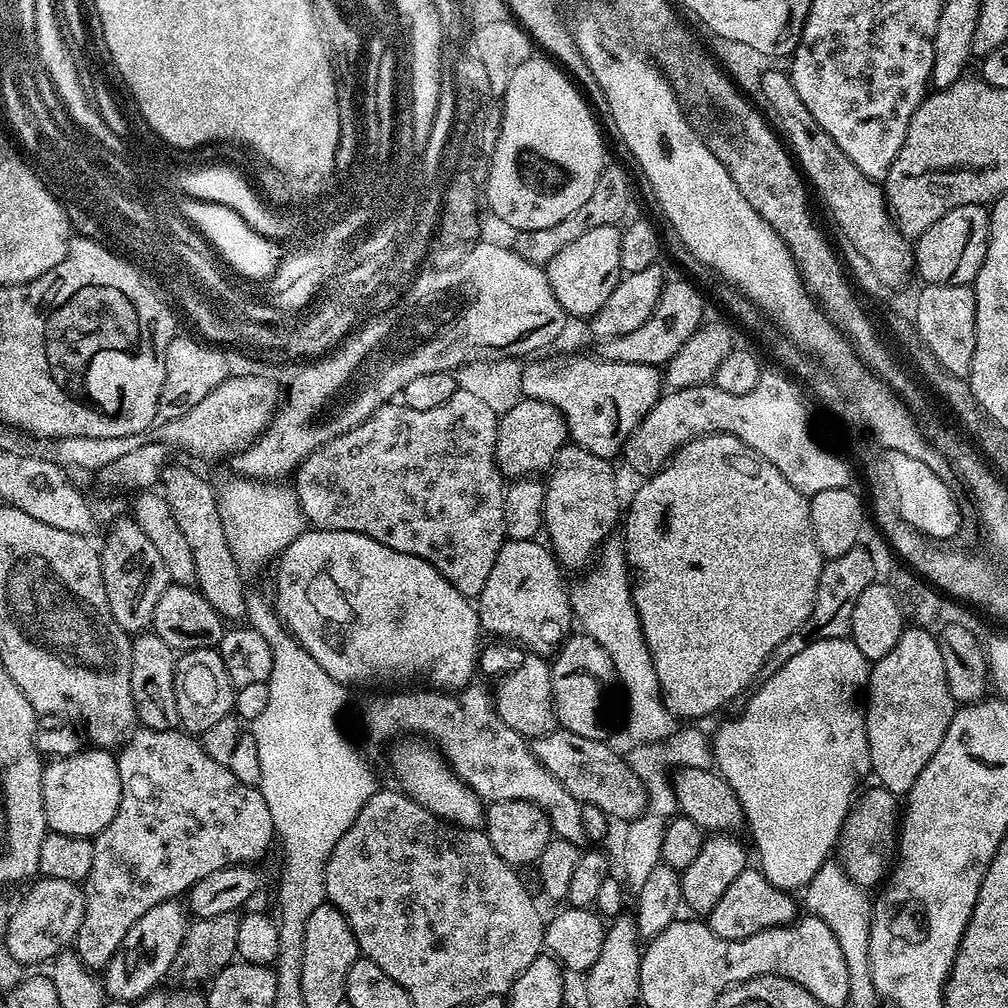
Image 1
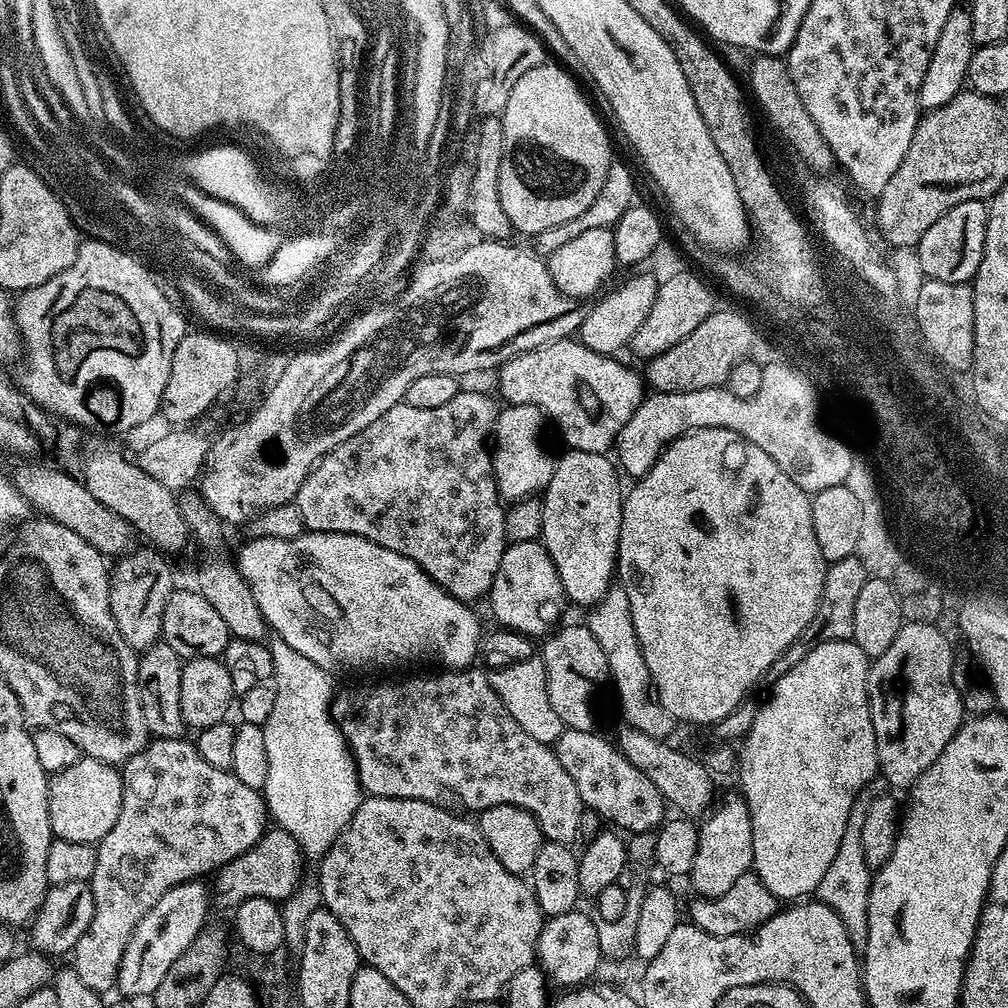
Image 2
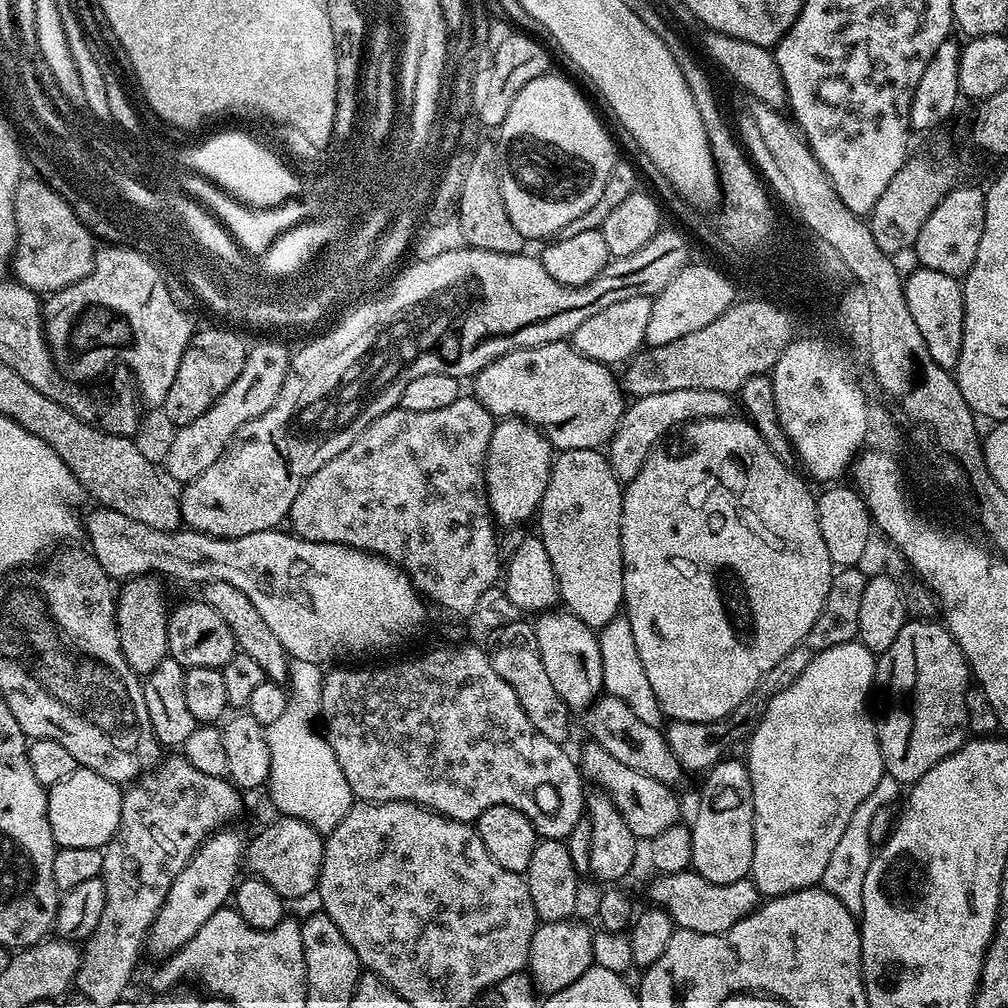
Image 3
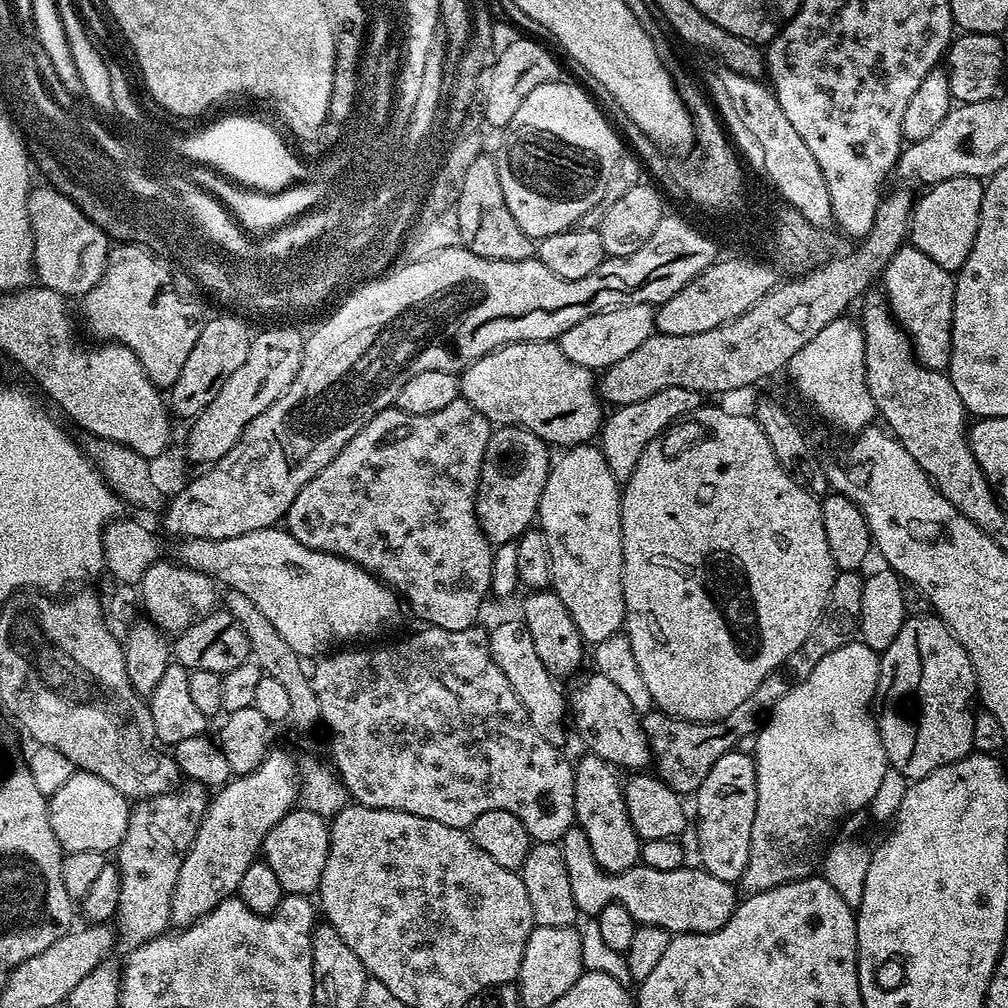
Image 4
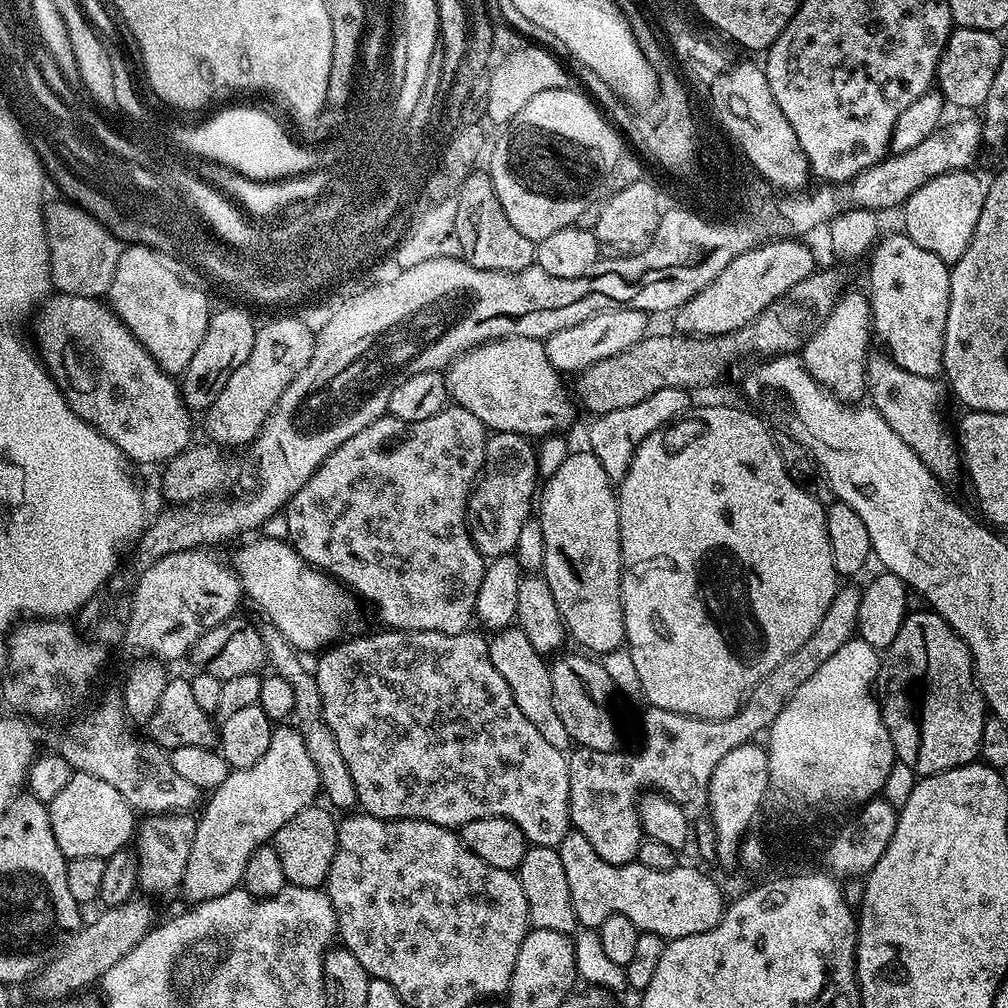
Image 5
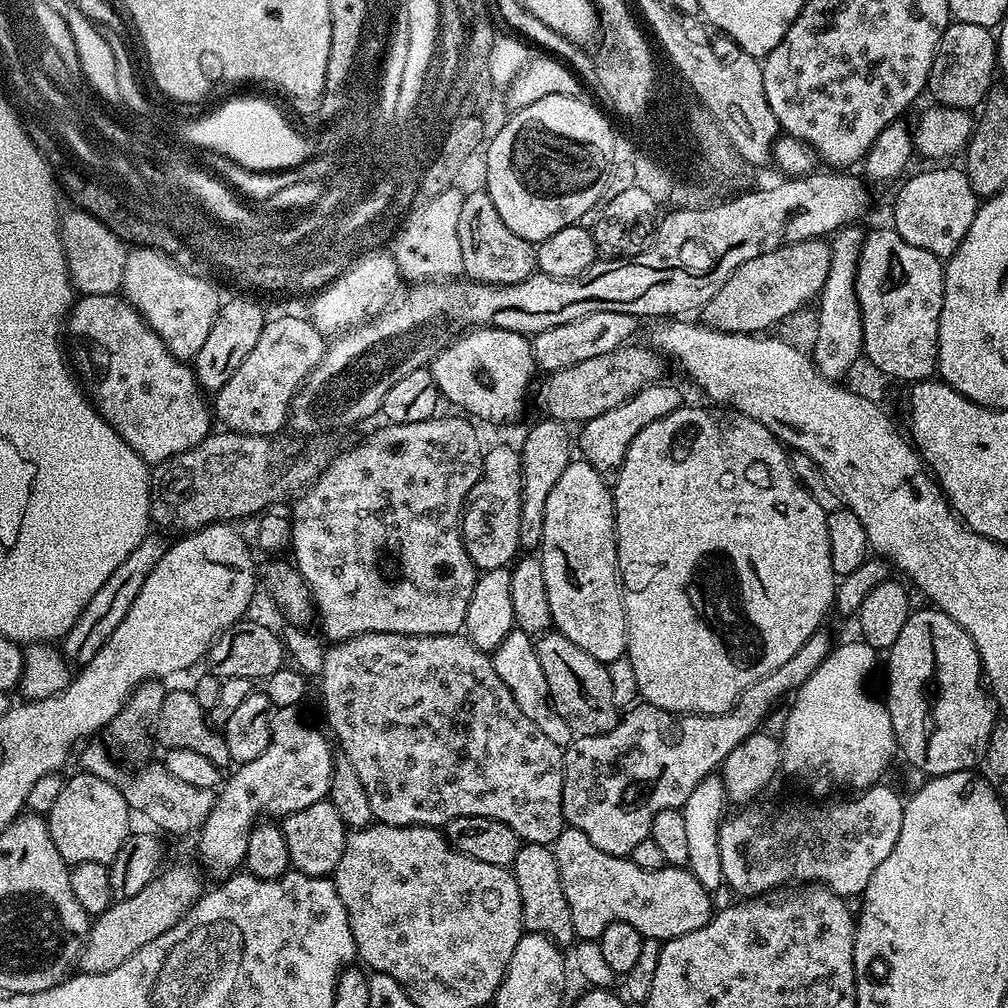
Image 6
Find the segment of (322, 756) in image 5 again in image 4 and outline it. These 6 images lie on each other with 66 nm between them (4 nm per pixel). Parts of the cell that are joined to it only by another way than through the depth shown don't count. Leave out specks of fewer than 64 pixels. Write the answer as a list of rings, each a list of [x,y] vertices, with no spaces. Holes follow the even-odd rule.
[[[229,591],[227,595],[226,610],[239,622],[242,630],[246,630],[248,647],[255,663],[259,664],[261,673],[282,682],[282,686],[288,692],[290,724],[293,724],[300,732],[312,732],[316,727],[319,729],[322,724],[320,718],[322,706],[318,706],[318,694],[314,694],[311,675],[307,671],[304,673],[304,668],[300,665],[303,664],[300,655],[293,650],[290,642],[286,642],[286,638],[282,638],[282,634],[278,634],[278,630],[274,630],[274,622],[270,622],[270,618],[266,618],[266,614],[262,614],[262,610],[258,610],[254,602],[246,598],[246,594]]]

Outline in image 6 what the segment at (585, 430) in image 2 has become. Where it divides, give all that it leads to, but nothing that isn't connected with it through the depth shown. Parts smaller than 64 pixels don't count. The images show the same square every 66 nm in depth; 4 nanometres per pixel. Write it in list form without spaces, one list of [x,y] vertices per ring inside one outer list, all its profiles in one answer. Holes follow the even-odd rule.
[[[489,326],[487,328],[472,328],[445,344],[432,357],[430,371],[441,397],[447,403],[449,400],[456,407],[453,409],[459,410],[477,421],[493,420],[496,424],[504,424],[507,420],[516,420],[523,414],[524,403],[527,400],[529,403],[530,400],[532,375],[537,375],[538,369],[532,357],[532,341],[525,333]]]

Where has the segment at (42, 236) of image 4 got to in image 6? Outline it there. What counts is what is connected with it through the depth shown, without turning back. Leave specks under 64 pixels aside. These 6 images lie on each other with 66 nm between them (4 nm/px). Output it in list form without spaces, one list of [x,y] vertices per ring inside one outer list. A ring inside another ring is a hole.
[[[71,211],[63,213],[60,237],[73,289],[85,296],[94,294],[110,296],[119,293],[124,283],[126,258],[129,253],[124,241],[119,240],[107,226],[98,222],[98,218],[94,218],[89,212]]]

